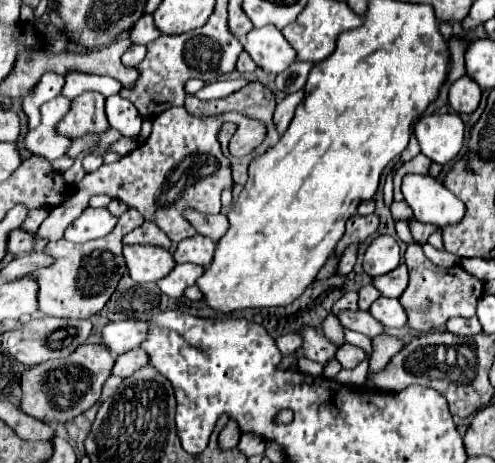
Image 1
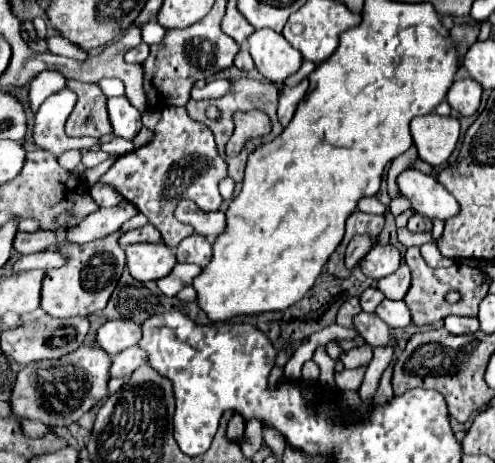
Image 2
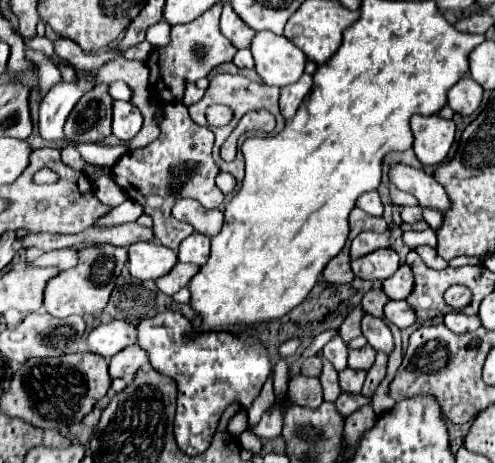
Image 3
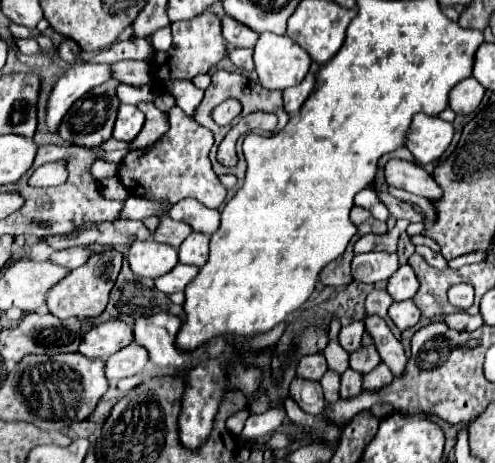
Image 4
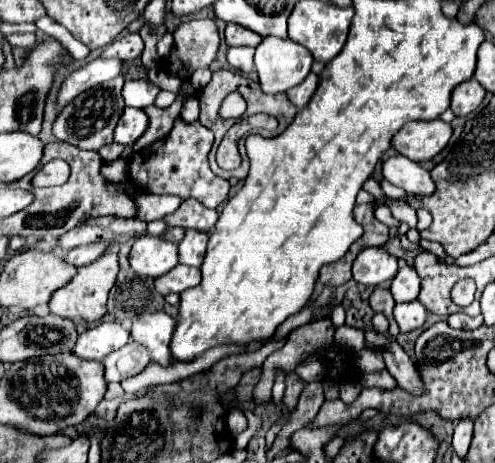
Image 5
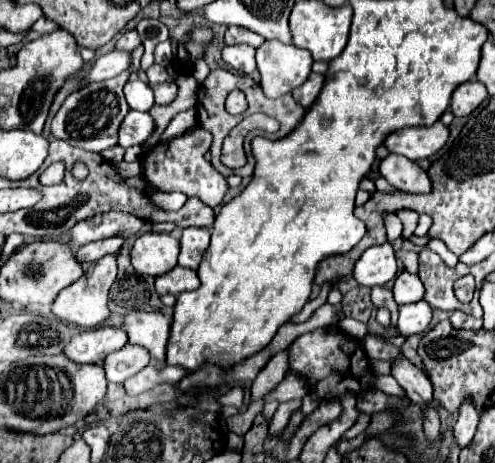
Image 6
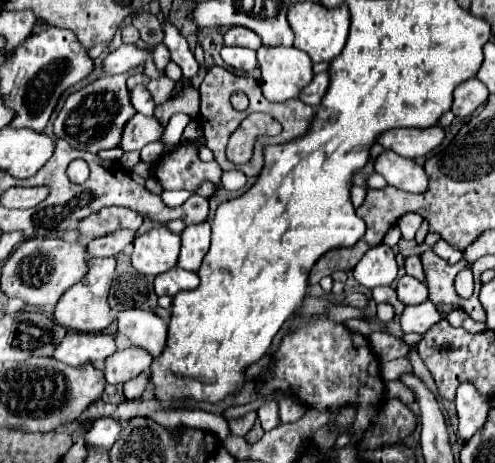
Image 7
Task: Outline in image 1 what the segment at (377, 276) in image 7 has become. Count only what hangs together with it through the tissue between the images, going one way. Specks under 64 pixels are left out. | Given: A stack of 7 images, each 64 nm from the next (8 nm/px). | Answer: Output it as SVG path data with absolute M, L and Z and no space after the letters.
M378 236L364 254L364 272L382 276L392 272L400 262L400 248L392 236Z

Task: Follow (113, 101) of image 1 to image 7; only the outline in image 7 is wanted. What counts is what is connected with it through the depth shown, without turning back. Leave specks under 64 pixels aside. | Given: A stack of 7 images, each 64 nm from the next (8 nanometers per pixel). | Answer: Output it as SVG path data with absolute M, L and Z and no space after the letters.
M136 114L122 132L122 150L142 150L146 144L160 140L164 134L162 124L156 118Z

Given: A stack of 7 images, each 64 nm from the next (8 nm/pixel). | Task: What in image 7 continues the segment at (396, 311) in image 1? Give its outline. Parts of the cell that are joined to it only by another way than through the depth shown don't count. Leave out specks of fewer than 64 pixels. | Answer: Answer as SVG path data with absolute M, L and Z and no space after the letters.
M430 300L416 304L416 306L406 306L404 314L400 318L404 332L418 332L418 334L424 334L440 320L444 320L444 316L442 316L440 308L436 304L432 304Z

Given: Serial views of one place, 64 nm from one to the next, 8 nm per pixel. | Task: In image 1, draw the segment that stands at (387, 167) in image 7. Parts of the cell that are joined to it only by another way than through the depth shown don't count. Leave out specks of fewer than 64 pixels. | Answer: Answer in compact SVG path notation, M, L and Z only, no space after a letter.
M406 174L402 178L402 194L420 222L444 228L464 218L464 204L440 180L428 174Z

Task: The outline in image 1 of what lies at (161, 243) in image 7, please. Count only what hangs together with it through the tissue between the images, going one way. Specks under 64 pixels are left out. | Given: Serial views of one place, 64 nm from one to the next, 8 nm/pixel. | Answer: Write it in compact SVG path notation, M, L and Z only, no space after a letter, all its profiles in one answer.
M124 246L124 258L134 282L156 282L176 266L172 252L160 246Z

